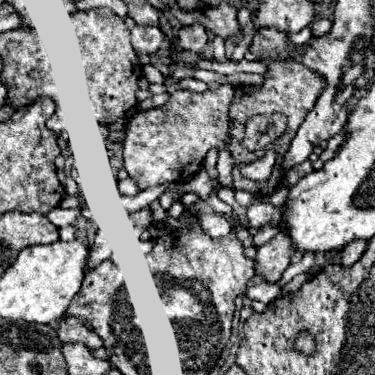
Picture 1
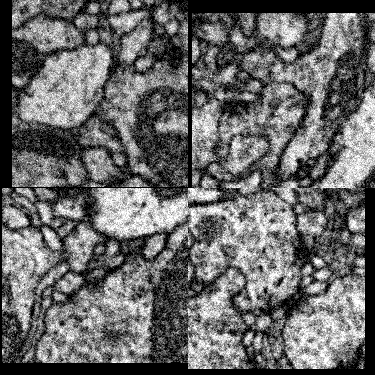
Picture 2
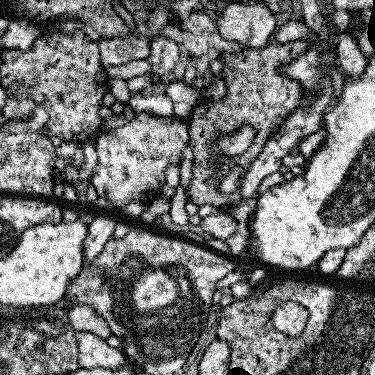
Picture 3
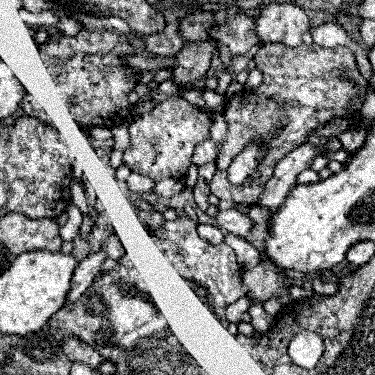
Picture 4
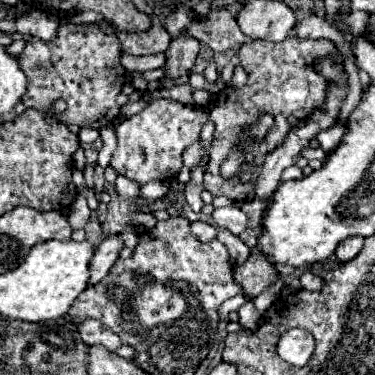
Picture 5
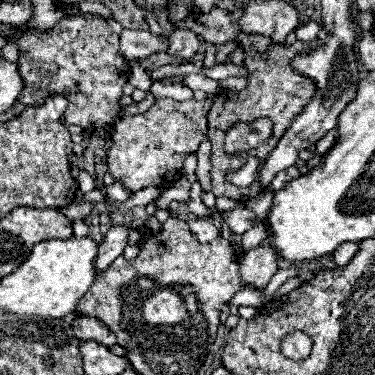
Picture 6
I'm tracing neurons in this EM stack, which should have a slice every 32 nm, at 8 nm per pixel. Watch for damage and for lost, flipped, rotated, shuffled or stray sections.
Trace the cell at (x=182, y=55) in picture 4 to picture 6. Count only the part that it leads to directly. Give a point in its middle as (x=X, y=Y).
(x=184, y=44)

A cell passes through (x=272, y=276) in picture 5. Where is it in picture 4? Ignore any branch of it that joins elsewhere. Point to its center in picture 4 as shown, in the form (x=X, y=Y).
(x=266, y=282)

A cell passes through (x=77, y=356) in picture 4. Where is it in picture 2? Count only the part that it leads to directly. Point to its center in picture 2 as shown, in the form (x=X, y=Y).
(x=96, y=132)

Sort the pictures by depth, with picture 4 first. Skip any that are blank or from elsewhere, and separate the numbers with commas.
4, 5, 3, 6, 1, 2

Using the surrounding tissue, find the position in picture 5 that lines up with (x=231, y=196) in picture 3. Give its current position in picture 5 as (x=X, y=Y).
(x=247, y=189)

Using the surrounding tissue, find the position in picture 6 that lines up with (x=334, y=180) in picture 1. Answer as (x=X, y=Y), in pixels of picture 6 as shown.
(x=321, y=185)

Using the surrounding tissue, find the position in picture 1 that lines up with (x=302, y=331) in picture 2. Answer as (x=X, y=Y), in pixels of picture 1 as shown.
(x=143, y=143)

